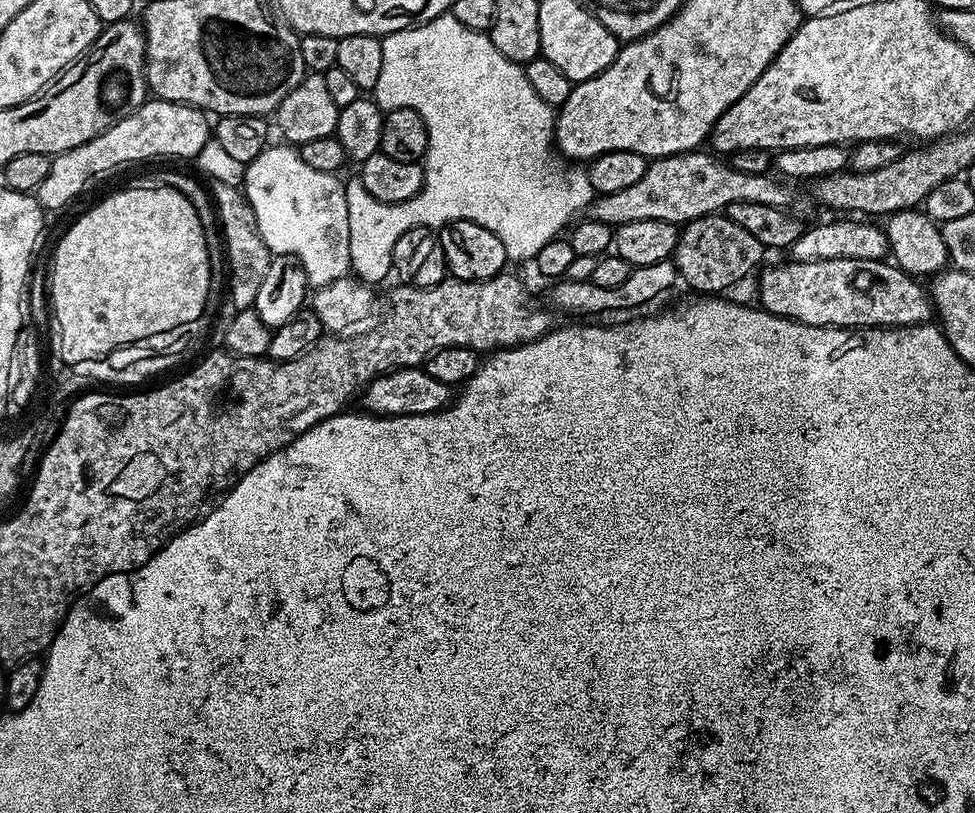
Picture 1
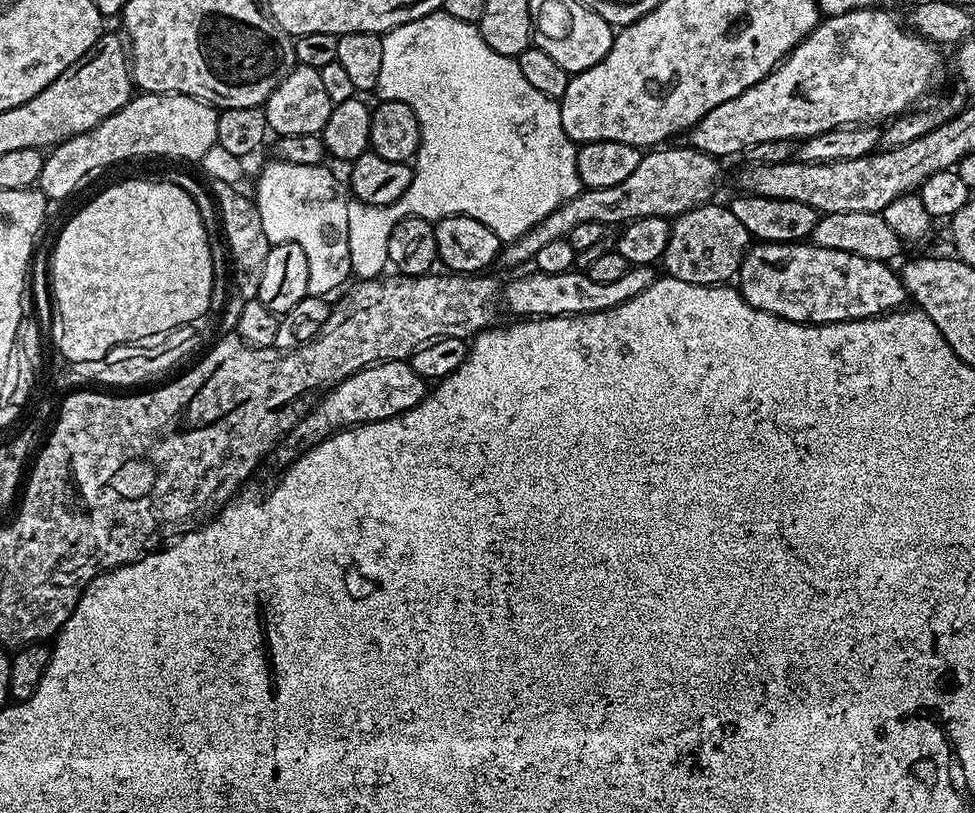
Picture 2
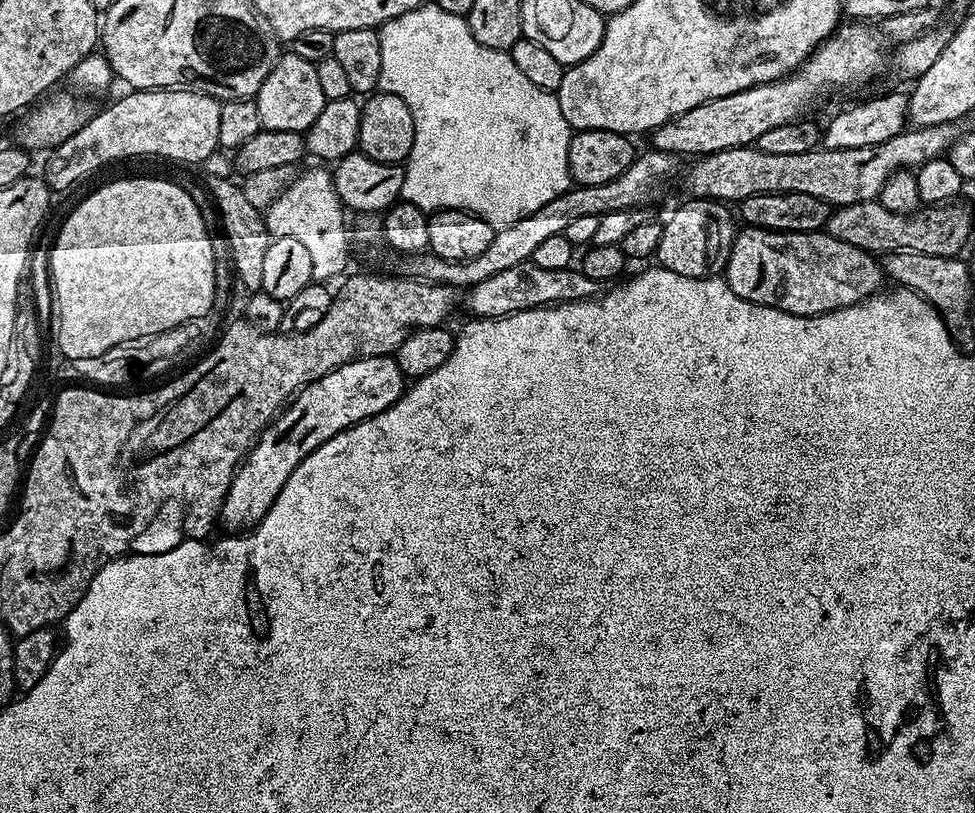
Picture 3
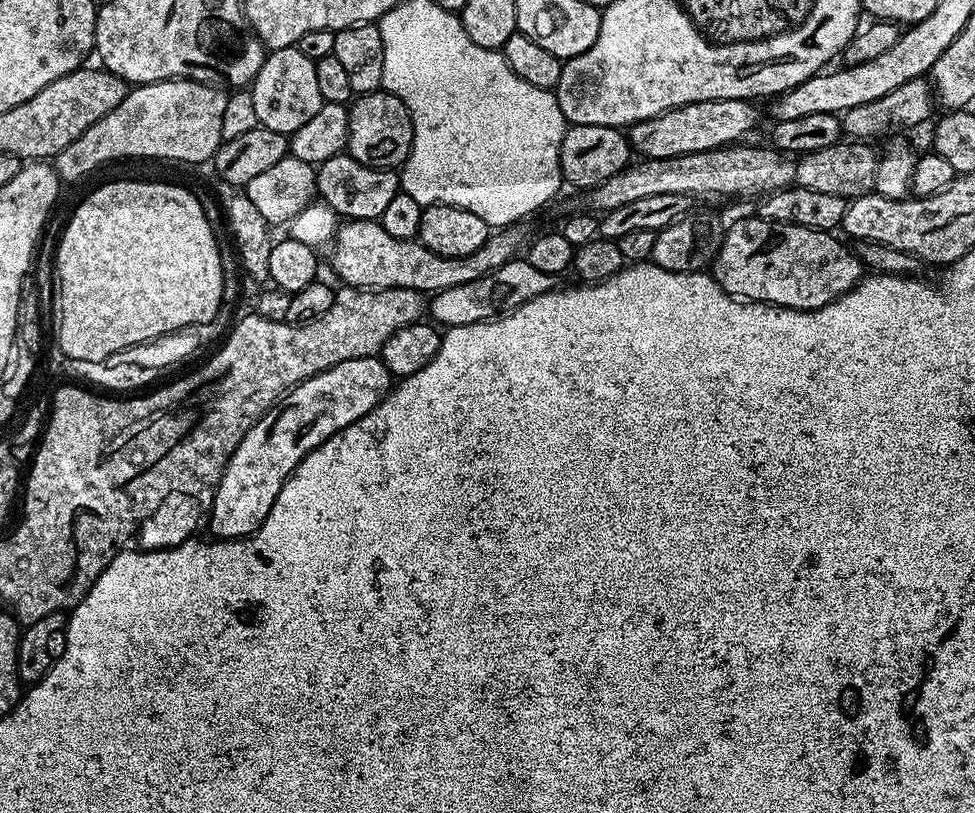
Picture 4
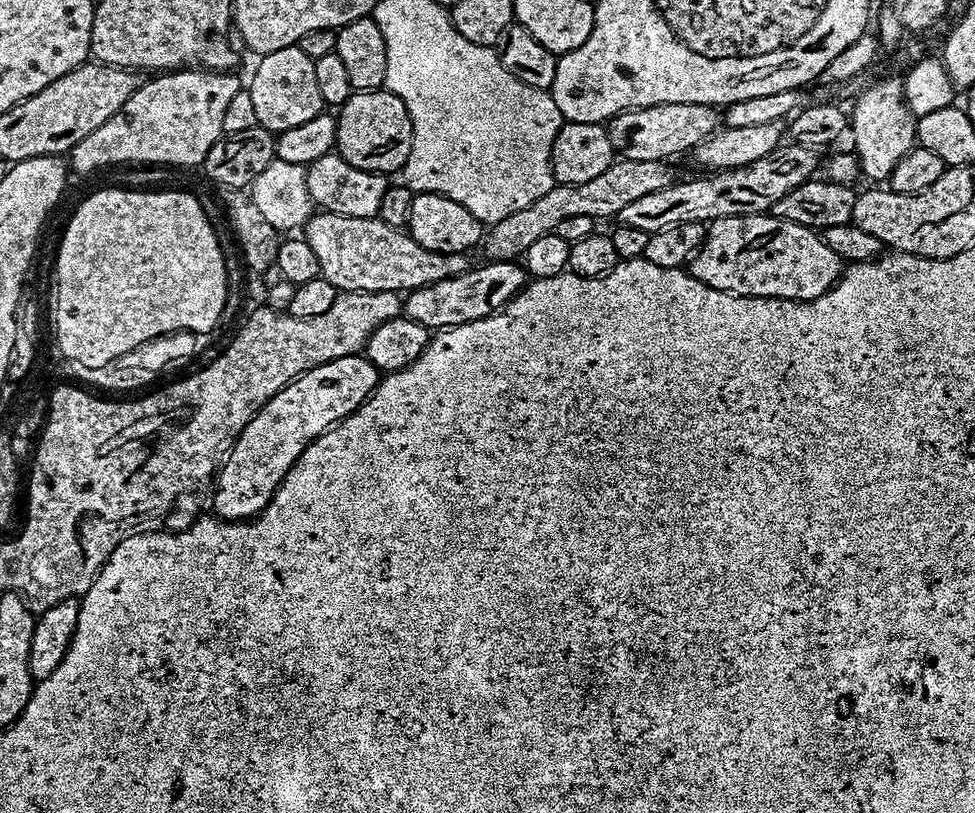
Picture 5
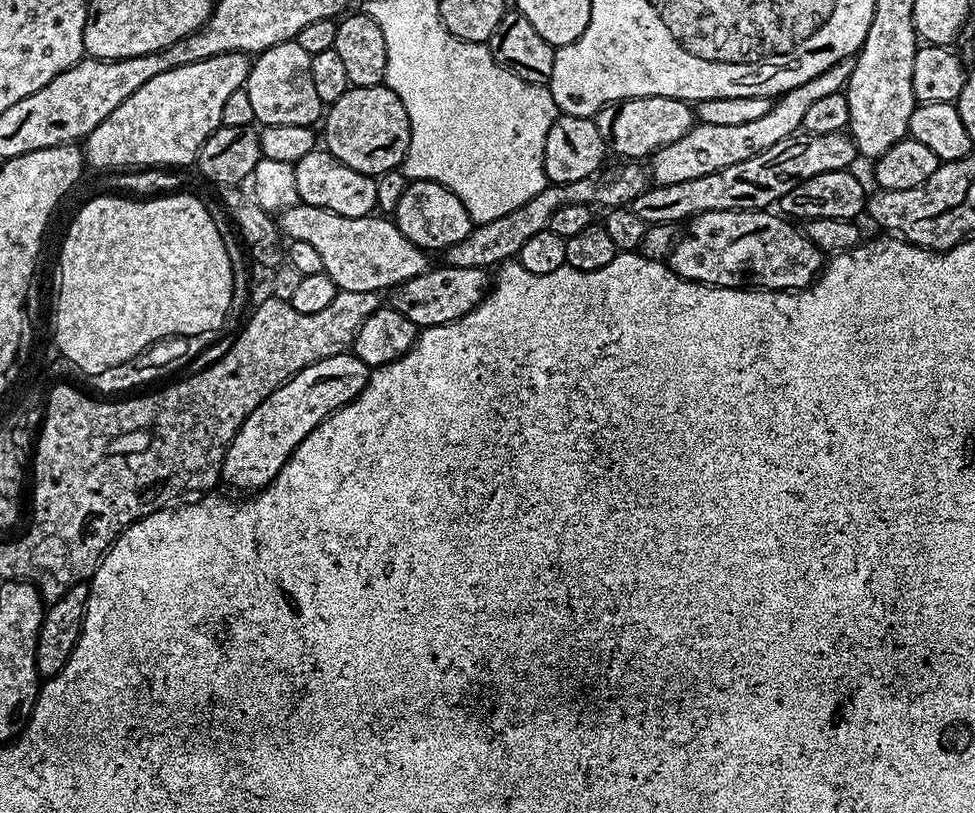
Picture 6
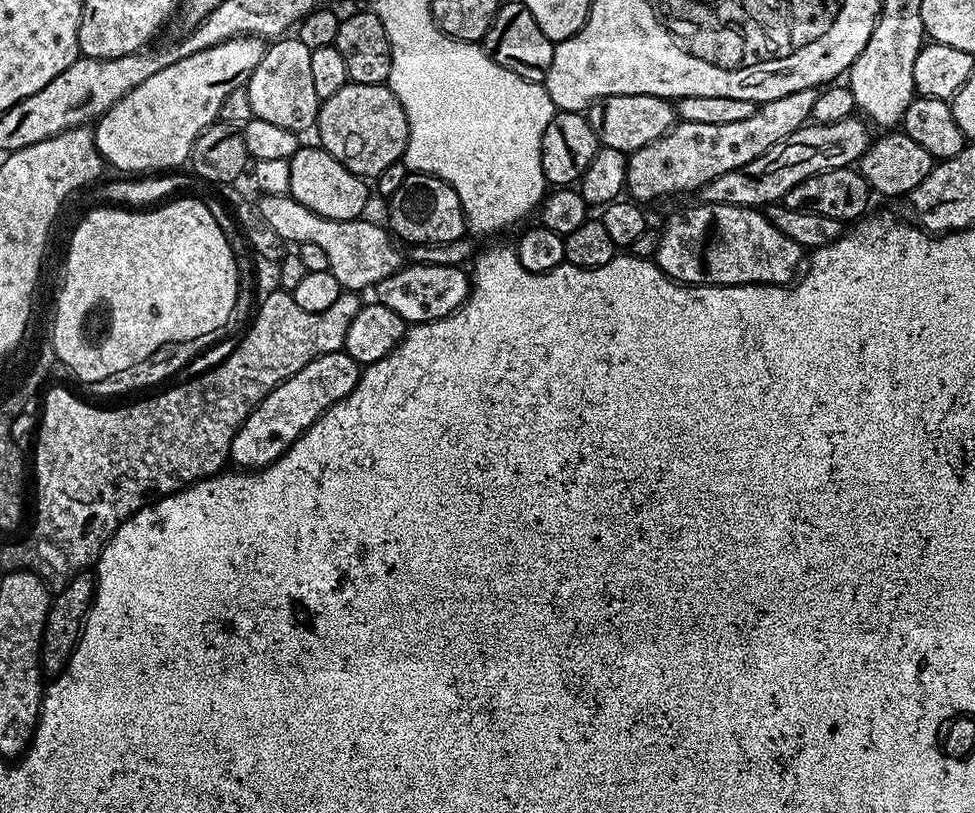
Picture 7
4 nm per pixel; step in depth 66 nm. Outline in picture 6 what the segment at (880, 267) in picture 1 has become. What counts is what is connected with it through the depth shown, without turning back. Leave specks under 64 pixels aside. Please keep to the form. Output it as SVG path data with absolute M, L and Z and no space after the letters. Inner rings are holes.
M710 210L693 216L685 228L688 229L679 233L666 263L674 274L696 284L711 284L713 288L762 288L769 292L791 292L809 288L826 263L825 253L816 248L791 219L772 210Z

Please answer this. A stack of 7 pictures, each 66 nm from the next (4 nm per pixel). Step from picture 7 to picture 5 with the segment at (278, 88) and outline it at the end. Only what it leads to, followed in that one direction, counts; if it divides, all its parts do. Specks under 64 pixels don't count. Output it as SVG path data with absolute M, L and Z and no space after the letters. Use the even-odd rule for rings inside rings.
M298 46L274 50L259 57L260 65L252 76L252 85L246 90L254 98L254 110L258 113L258 125L273 134L294 130L302 122L319 116L326 105L322 94L318 94L318 77L314 75L316 61L311 60Z

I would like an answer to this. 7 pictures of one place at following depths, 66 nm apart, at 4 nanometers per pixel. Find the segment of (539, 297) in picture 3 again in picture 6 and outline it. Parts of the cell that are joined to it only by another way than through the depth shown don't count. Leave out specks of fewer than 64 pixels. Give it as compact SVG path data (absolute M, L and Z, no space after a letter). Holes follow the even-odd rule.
M448 265L439 267L436 270L430 268L418 278L408 279L396 285L389 293L389 307L406 316L419 329L459 320L461 316L465 316L470 310L476 308L490 290L490 274L487 269Z

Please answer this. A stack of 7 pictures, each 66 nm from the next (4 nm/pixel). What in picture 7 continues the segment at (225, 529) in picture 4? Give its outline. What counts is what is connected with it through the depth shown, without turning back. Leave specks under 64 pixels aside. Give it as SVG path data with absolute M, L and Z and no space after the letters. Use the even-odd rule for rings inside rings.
M309 366L291 375L290 378L280 377L277 381L272 400L267 400L259 404L254 411L247 416L243 426L237 429L235 437L231 442L229 459L231 463L242 470L259 470L267 465L273 464L278 458L282 458L284 452L289 451L299 436L307 433L312 425L325 410L337 404L342 398L352 392L354 386L360 380L361 369L356 366L350 368L316 368L320 366Z

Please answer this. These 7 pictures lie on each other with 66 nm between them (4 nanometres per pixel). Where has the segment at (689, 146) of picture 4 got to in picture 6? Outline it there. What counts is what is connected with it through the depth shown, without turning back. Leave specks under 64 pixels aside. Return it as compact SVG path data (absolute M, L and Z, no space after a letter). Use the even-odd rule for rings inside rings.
M643 96L623 101L616 110L616 117L612 120L612 136L610 132L610 148L628 162L640 162L651 157L659 148L678 142L678 138L685 136L694 126L693 105L678 98Z

